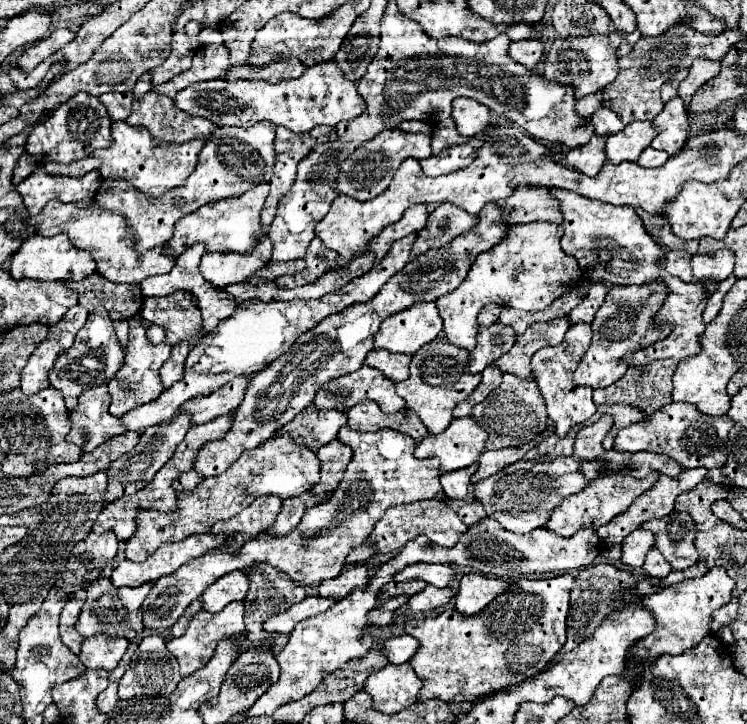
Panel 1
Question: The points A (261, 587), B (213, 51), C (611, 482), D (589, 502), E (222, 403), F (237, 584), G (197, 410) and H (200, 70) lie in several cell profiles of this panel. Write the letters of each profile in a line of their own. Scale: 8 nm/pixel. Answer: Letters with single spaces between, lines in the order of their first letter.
A
B H
C D
E G
F

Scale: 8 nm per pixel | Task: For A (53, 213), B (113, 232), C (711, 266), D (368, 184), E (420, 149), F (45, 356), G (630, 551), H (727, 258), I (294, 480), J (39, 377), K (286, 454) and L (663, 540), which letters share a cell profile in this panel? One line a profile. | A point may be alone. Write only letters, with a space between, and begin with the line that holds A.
A B
C H
D E
F J
G
I K
L

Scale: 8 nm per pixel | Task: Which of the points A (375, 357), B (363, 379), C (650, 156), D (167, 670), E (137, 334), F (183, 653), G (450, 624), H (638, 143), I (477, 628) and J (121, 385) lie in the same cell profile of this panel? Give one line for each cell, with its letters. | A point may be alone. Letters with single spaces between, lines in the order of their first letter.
A
B
C
D
E J
F
G I
H

